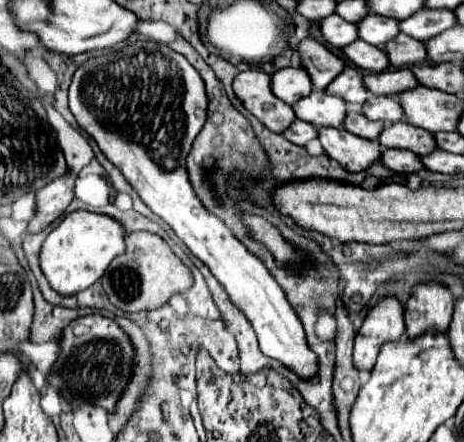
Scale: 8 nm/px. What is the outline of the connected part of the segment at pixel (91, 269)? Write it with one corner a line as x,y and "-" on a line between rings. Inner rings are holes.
72,211
68,213
58,227
46,237
40,249
40,267
60,295
74,295
88,289
92,283
100,281
110,261
126,251
124,243
126,231
120,221
110,215
92,213
92,211

